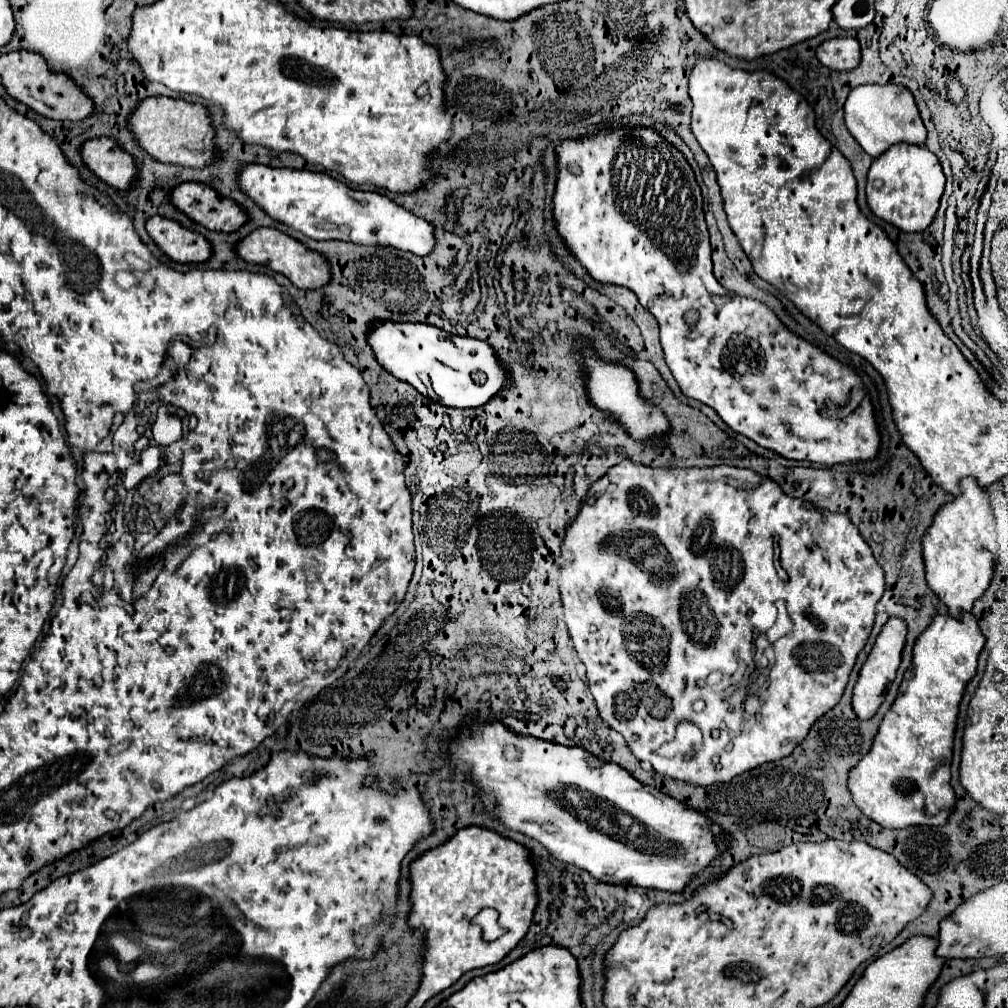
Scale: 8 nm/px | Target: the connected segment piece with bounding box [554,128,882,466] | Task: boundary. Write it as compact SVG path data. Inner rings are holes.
M650 128L606 130L588 140L564 142L558 148L558 168L554 218L560 236L594 280L630 288L658 320L666 364L684 396L694 396L716 410L734 432L790 460L836 466L874 460L880 454L882 436L872 402L868 398L852 402L852 392L862 386L862 378L848 364L790 332L764 302L734 296L714 278L700 186L674 146ZM762 388L774 388L774 394L766 398Z

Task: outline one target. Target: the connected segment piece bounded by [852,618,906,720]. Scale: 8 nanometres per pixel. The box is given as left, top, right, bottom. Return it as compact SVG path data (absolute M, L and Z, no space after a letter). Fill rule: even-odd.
M890 618L880 636L876 638L876 644L868 656L868 660L864 662L858 682L854 686L854 696L852 696L852 706L856 708L856 714L860 716L860 720L868 720L876 714L876 710L880 708L880 704L884 702L884 692L886 686L896 678L896 670L900 666L900 654L904 648L904 640L906 640L906 624L900 618Z

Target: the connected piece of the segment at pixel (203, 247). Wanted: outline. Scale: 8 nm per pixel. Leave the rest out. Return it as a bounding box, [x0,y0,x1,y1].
[146,216,212,262]

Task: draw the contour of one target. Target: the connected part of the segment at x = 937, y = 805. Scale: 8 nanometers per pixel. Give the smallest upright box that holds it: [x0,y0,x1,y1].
[848,614,986,828]

